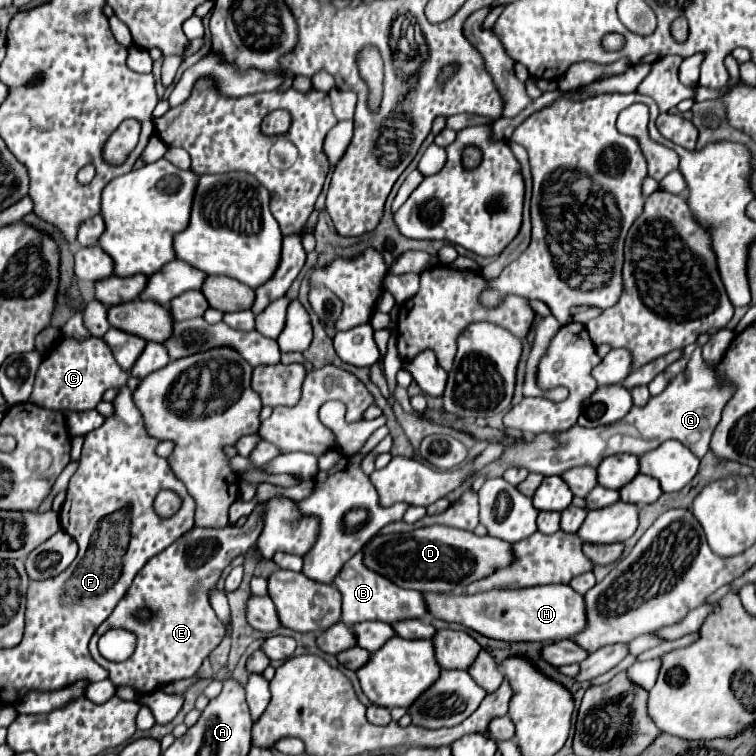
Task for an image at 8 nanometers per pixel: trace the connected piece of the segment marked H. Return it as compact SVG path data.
M568 584L554 586L532 586L520 590L490 590L482 594L424 594L428 610L434 618L446 622L464 624L482 636L508 640L508 642L530 642L530 640L564 640L574 638L586 628L586 602Z

